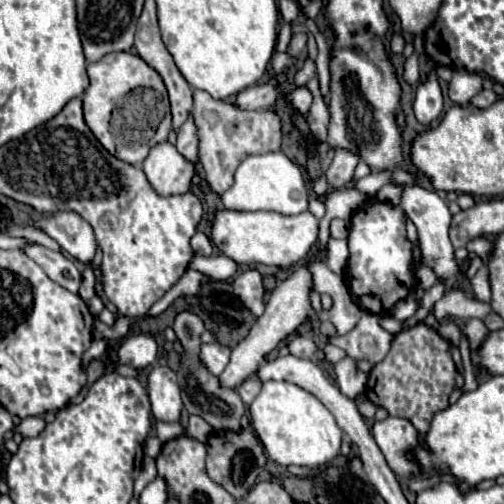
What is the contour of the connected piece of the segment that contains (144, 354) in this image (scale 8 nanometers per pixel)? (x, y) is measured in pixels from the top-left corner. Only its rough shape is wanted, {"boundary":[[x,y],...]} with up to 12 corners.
{"boundary":[[149,333],[123,339],[119,363],[145,369],[157,359]]}

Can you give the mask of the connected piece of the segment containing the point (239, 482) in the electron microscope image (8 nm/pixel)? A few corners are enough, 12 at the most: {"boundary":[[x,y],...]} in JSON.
{"boundary":[[251,429],[207,439],[207,473],[237,501],[265,467]]}

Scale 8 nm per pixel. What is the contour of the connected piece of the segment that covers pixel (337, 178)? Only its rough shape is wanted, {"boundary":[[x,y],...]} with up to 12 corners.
{"boundary":[[337,149],[327,169],[329,187],[351,181],[359,159],[349,149]]}

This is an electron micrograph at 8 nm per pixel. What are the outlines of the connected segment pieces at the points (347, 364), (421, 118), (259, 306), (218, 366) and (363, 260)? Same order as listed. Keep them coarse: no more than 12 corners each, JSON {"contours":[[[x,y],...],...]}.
{"contours":[[[357,359],[335,363],[339,391],[349,399],[365,391],[367,373]],[[437,73],[417,85],[413,111],[429,125],[443,109]],[[257,270],[232,282],[235,297],[257,317],[265,309],[265,289]],[[203,345],[201,359],[213,375],[229,365],[229,347]],[[369,201],[351,217],[349,291],[385,315],[415,287],[407,215]]]}

